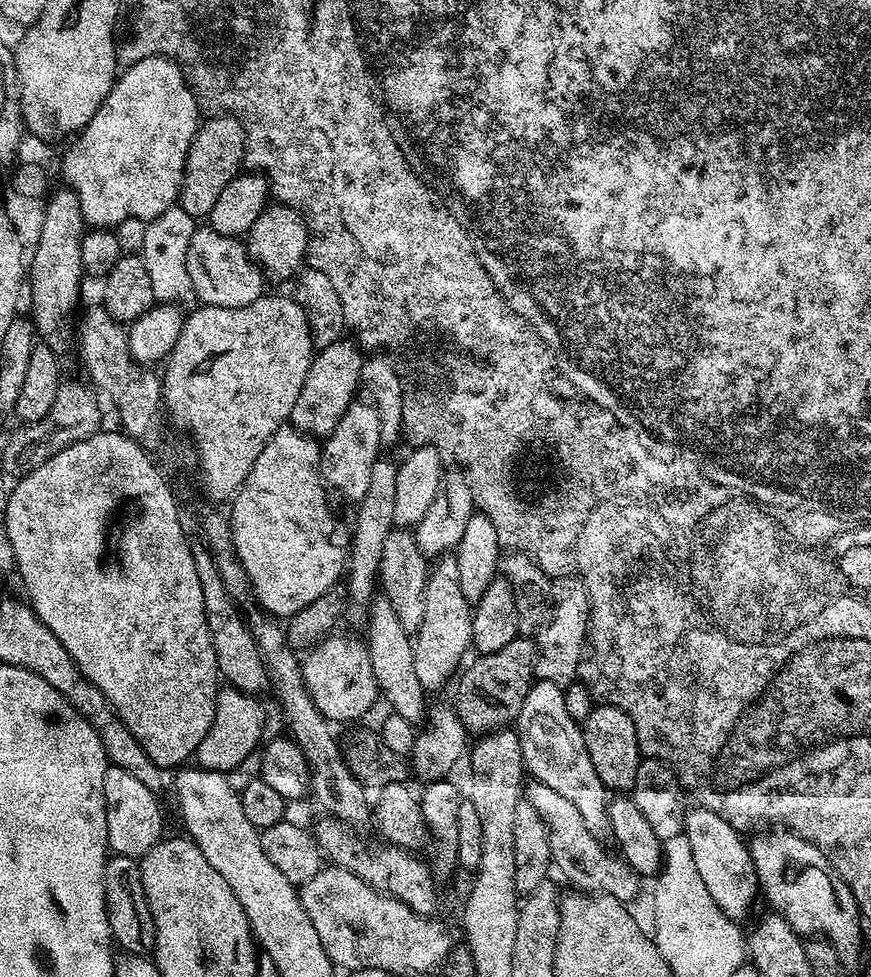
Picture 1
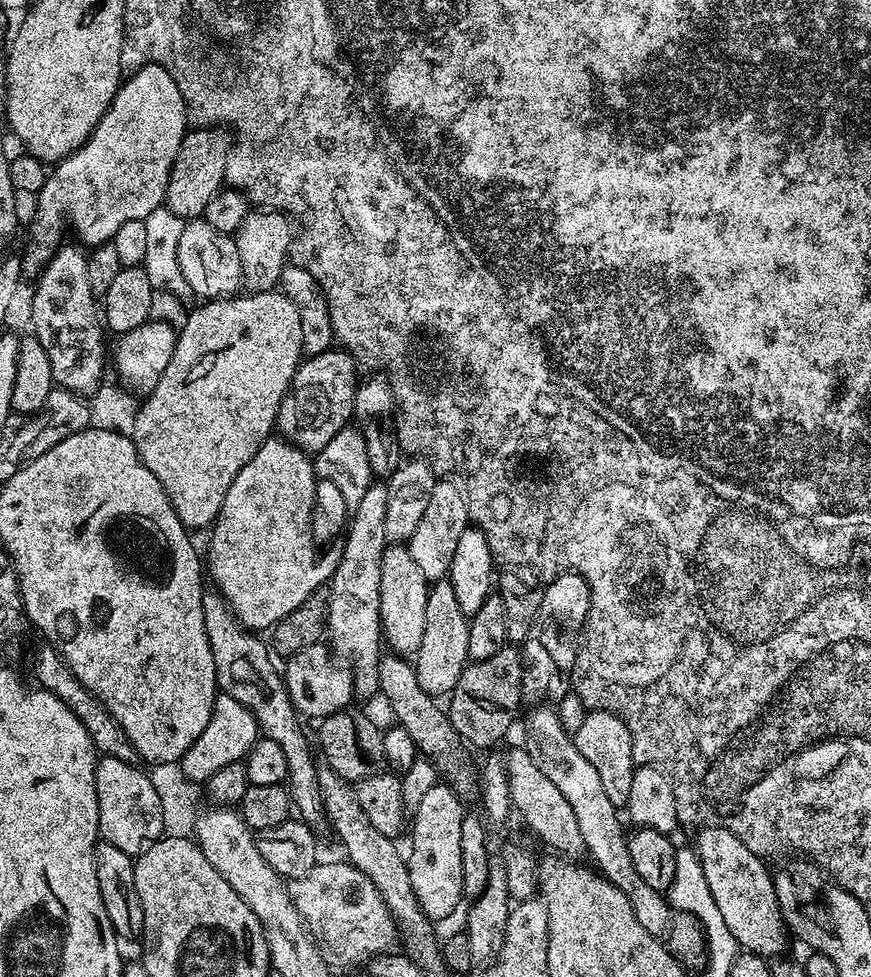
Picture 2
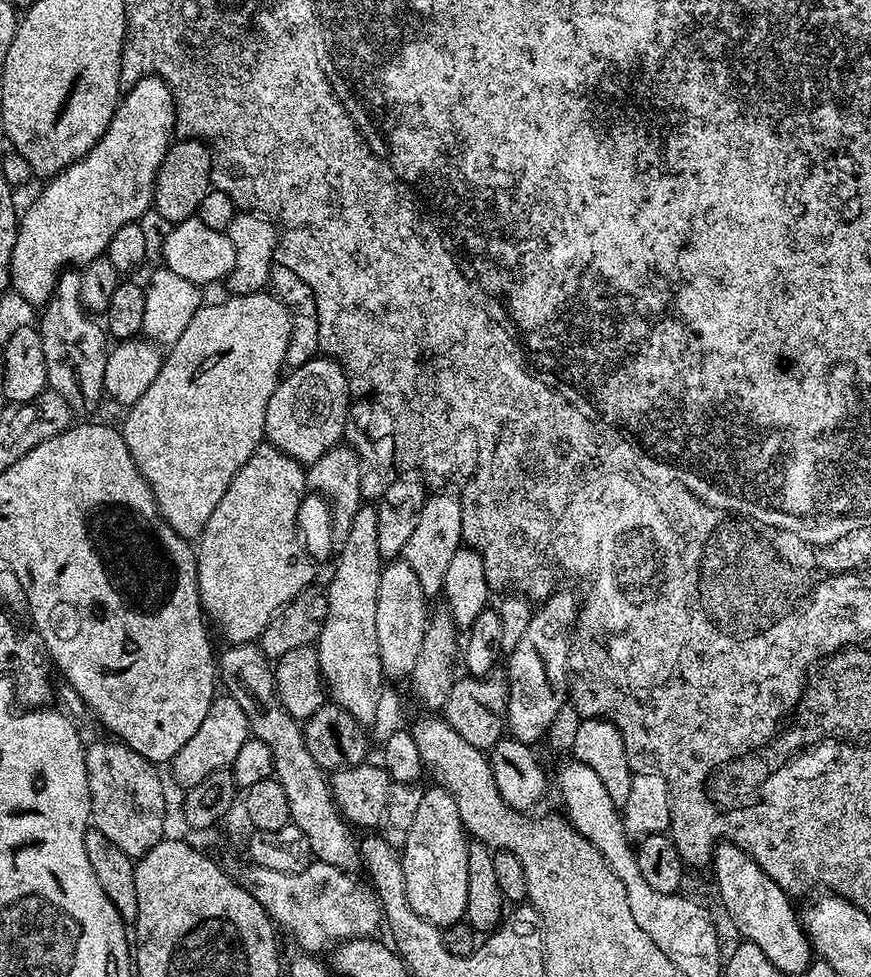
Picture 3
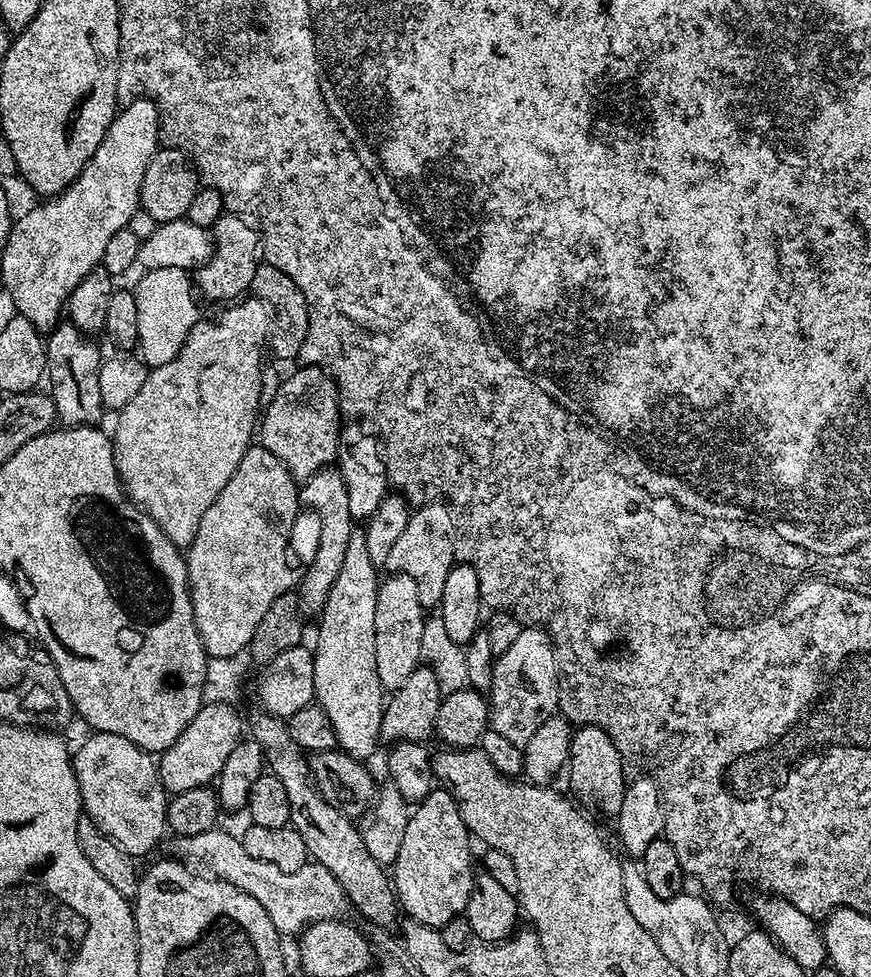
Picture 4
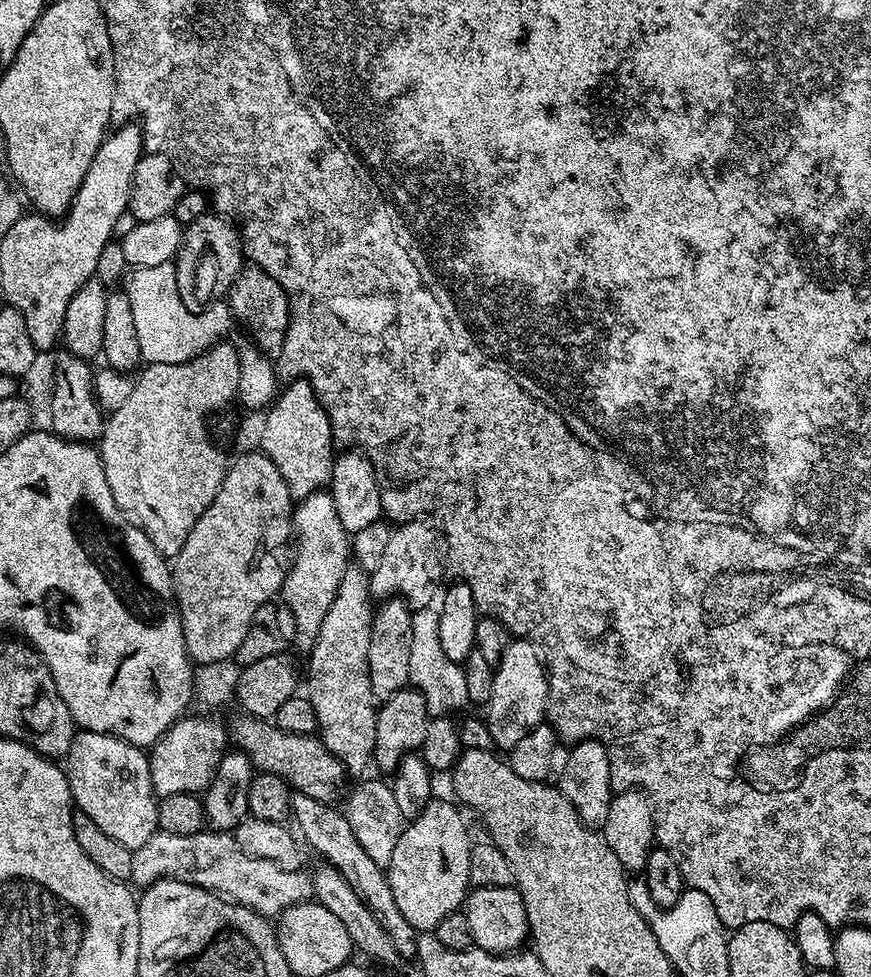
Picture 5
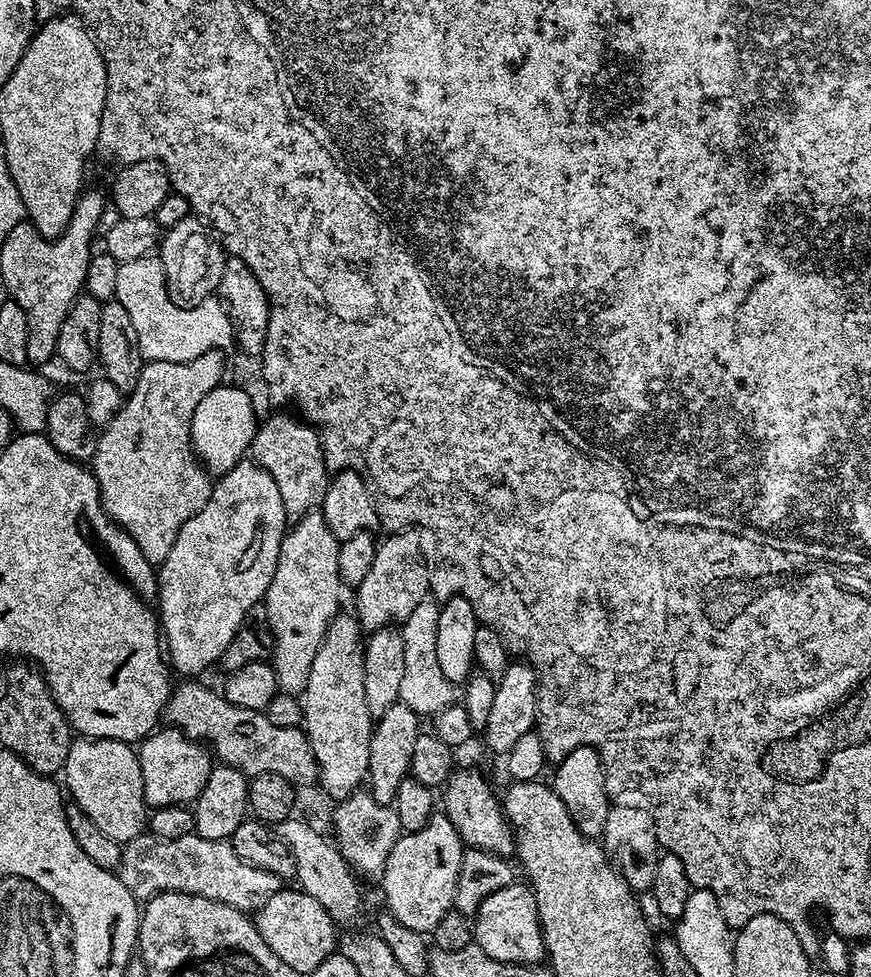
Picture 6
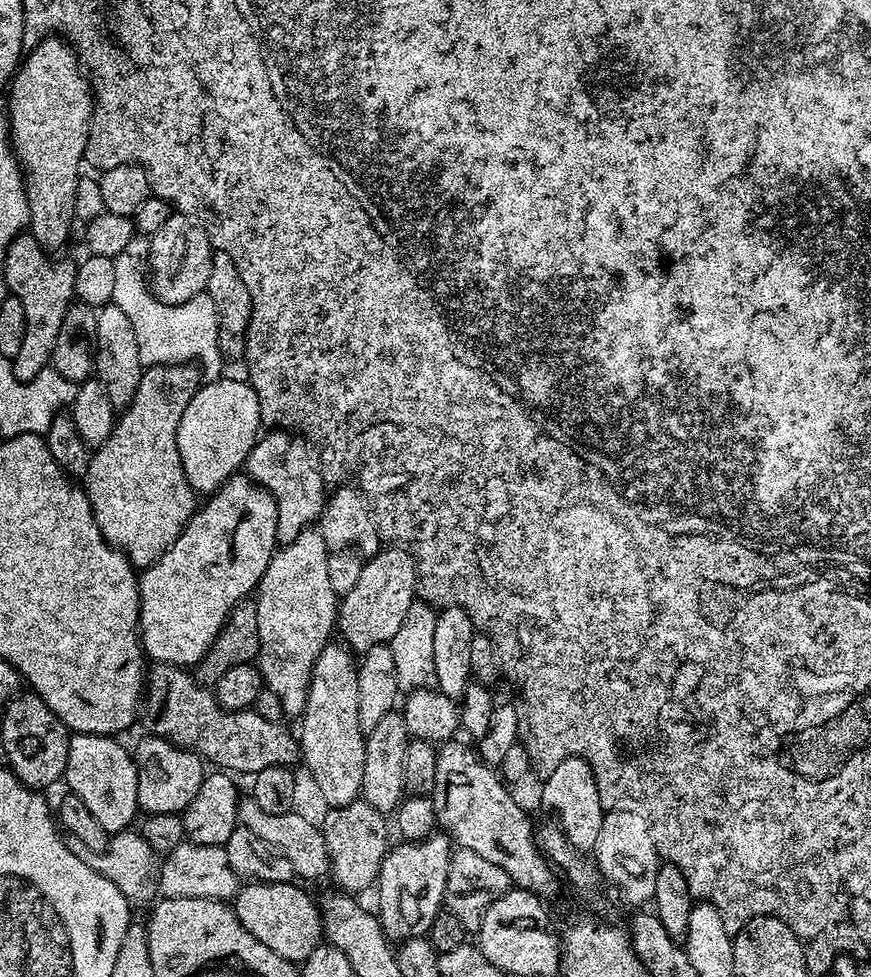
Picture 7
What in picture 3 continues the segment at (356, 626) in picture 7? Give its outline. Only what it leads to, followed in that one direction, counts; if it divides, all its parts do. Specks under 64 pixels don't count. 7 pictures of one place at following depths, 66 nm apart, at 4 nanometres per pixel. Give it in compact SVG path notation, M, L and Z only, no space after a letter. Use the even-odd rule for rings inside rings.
M442 490L427 497L422 508L421 517L418 518L413 536L409 537L404 547L402 558L418 574L418 582L422 582L425 597L439 597L444 590L446 570L450 570L450 562L454 562L454 554L462 546L464 533L462 532L463 503L461 499Z

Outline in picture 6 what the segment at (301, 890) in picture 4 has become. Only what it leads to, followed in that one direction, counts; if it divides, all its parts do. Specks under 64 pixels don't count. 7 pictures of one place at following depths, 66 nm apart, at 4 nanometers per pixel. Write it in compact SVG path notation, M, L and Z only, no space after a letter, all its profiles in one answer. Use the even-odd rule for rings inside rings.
M151 834L135 836L129 844L121 847L118 875L122 886L130 890L130 894L137 902L147 902L160 892L181 892L210 898L214 902L222 902L226 906L234 906L239 912L247 913L261 908L282 888L281 877L270 874L266 870L258 870L258 866L250 866L242 862L242 858L238 858L234 846L229 841L211 840L195 834L173 840L161 840L159 836Z

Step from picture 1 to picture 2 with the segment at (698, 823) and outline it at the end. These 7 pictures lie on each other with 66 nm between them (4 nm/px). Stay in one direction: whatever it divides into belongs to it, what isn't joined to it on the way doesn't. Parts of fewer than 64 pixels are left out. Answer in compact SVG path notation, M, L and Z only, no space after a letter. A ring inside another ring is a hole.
M705 826L695 833L694 851L702 862L702 874L706 874L706 886L714 894L714 902L722 913L730 934L745 953L765 958L776 958L790 941L789 933L776 897L776 881L768 873L765 861L742 838L730 830Z

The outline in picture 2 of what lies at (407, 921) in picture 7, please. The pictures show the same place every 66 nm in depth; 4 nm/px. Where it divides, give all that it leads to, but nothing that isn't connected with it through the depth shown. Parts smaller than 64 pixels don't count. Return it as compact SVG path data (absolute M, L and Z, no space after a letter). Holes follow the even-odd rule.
M438 782L418 802L410 820L412 849L407 849L406 859L410 886L414 886L416 901L428 919L433 922L444 920L465 899L462 886L462 822L466 809L460 805L456 792Z

